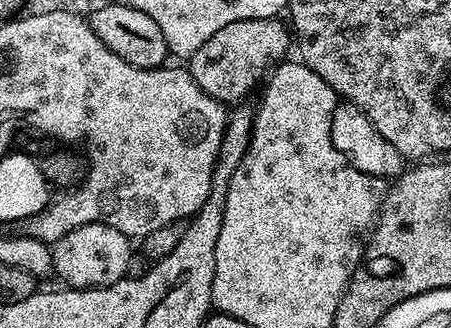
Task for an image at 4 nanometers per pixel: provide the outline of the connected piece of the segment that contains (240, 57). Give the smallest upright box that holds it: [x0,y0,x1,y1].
[189,17,292,105]

